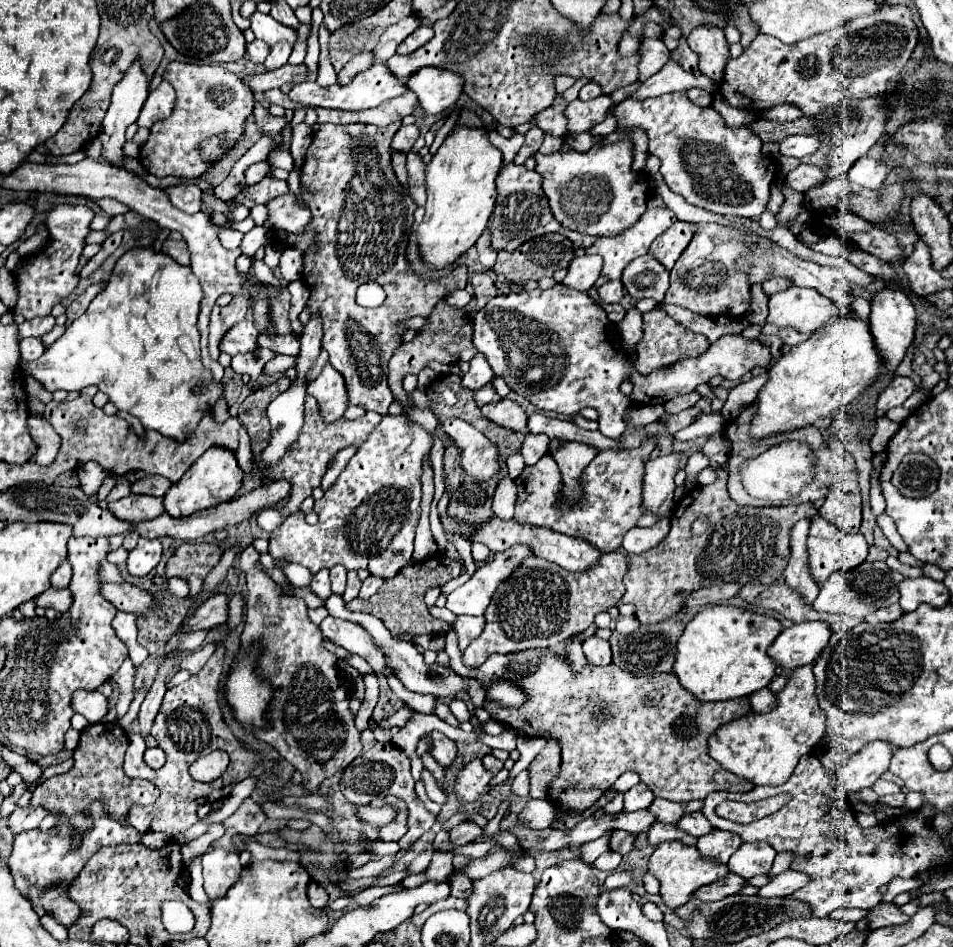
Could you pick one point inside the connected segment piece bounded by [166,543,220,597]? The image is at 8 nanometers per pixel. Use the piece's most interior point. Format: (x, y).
(191, 563)

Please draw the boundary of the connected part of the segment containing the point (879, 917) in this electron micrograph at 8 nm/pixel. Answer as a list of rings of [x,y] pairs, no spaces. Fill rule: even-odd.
[[[878,903],[874,909],[868,911],[868,927],[870,929],[880,929],[886,925],[898,925],[906,923],[908,917],[900,913],[900,909],[894,903]]]

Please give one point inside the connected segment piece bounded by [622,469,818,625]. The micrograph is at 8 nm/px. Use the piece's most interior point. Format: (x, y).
(744, 544)

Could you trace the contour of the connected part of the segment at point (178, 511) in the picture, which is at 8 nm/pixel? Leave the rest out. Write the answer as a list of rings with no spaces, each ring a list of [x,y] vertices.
[[[214,447],[208,449],[202,457],[198,457],[198,461],[194,461],[194,465],[186,471],[186,477],[182,477],[182,481],[170,487],[170,491],[164,497],[164,507],[166,513],[172,517],[188,517],[206,507],[230,501],[240,487],[242,487],[242,469],[236,461],[236,453],[230,453],[230,449]]]

